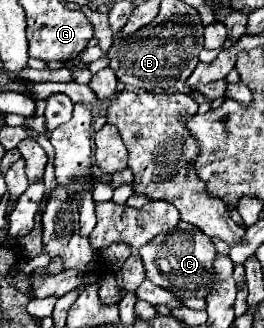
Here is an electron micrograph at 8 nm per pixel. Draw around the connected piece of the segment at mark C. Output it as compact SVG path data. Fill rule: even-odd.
M181 222L173 230L155 236L155 240L147 242L147 246L141 246L141 258L147 272L147 278L171 292L175 292L181 298L195 296L205 298L211 292L211 284L215 284L215 270L213 262L217 258L217 250L211 238L203 234L193 224Z

